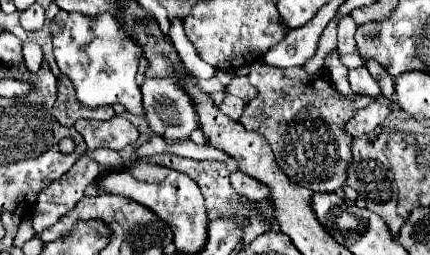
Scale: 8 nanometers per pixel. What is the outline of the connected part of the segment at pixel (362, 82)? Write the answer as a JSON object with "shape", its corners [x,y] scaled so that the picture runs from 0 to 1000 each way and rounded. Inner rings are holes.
{"shape":[[[823,271],[823,278],[814,278],[809,310],[814,310],[814,341],[828,373],[856,373],[856,380],[884,373],[884,341],[870,318],[870,302],[856,286],[856,271]]]}

